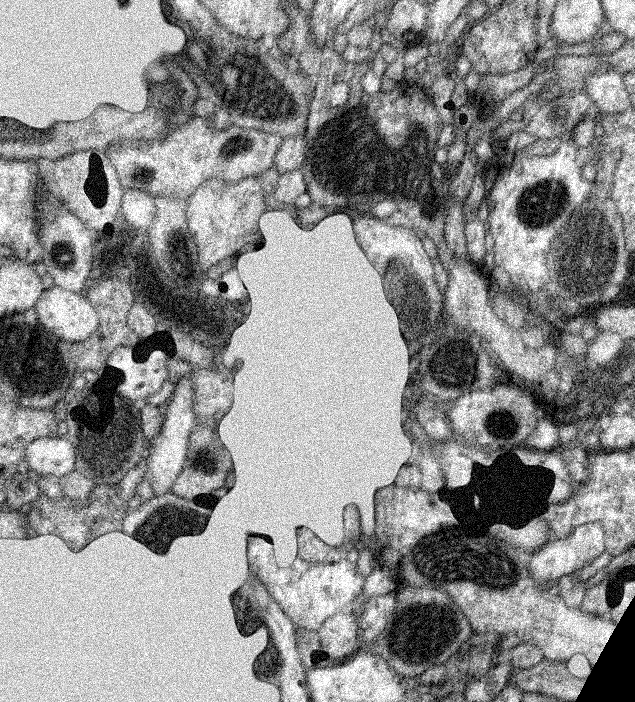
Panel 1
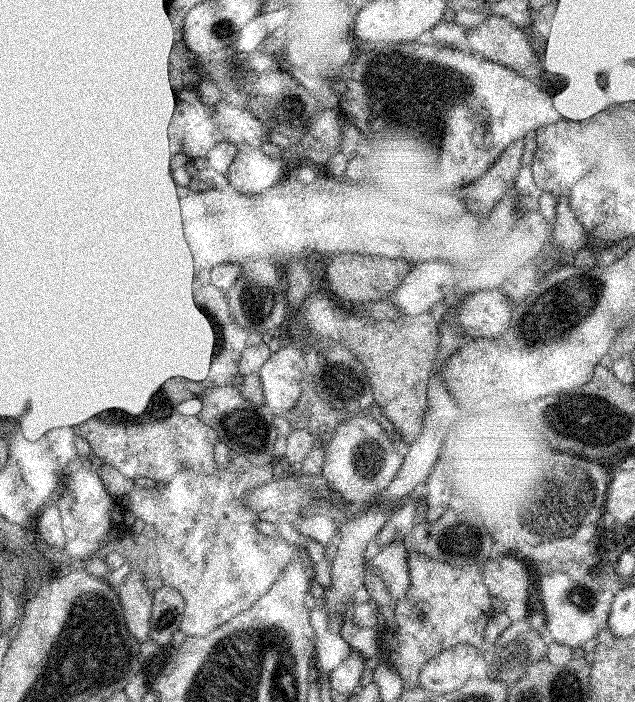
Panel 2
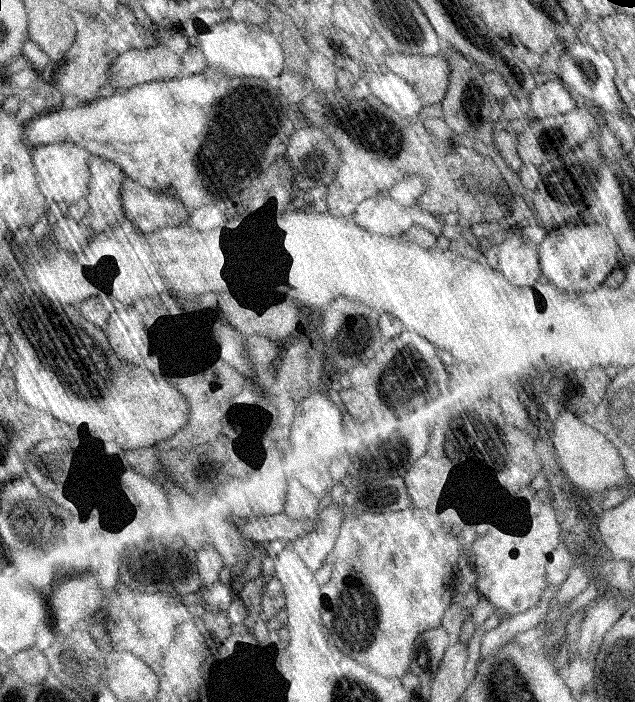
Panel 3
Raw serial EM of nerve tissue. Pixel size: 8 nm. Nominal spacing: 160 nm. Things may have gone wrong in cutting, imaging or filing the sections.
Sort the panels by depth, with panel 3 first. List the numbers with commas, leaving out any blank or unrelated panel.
3, 2, 1

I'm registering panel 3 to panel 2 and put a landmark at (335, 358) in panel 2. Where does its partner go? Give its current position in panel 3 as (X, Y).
(268, 398)

